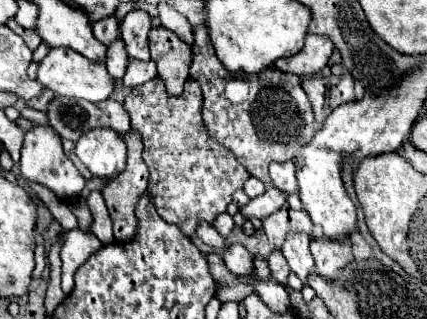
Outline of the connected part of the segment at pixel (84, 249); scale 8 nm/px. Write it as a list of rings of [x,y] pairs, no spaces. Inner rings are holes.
[[[70,230],[64,234],[62,246],[62,290],[66,294],[74,288],[74,272],[88,260],[92,252],[102,248],[102,242],[84,230]]]

